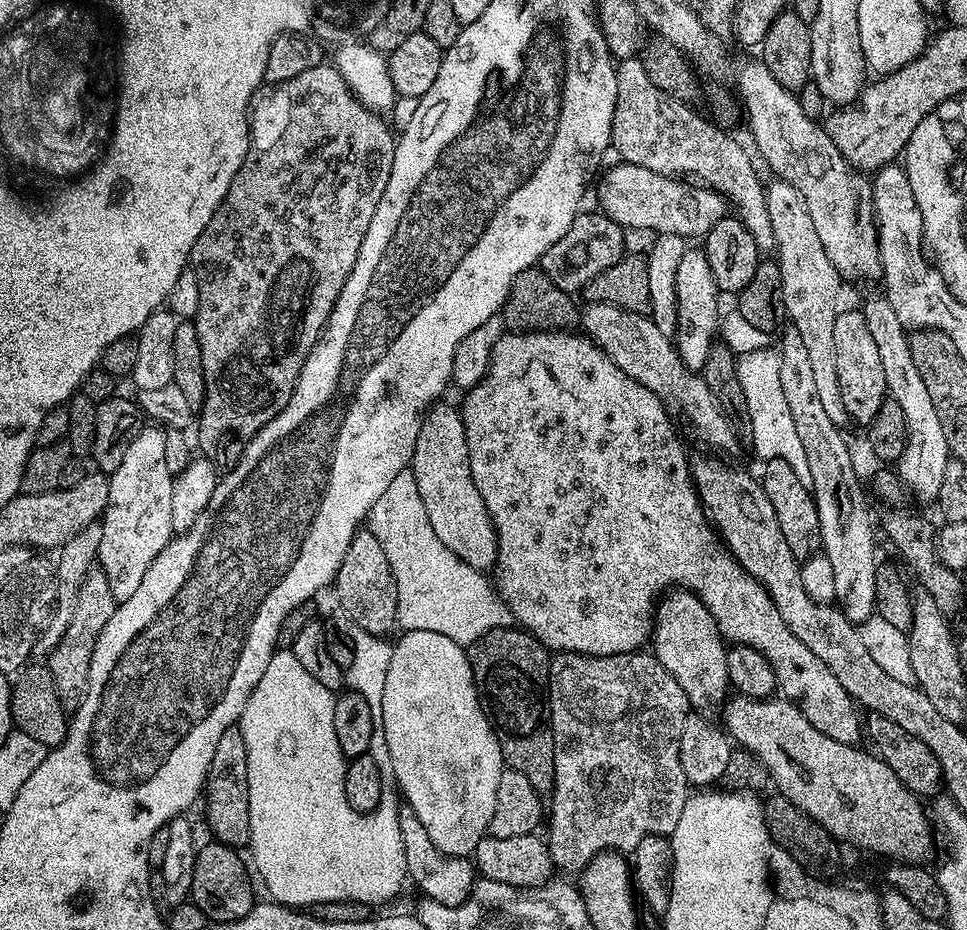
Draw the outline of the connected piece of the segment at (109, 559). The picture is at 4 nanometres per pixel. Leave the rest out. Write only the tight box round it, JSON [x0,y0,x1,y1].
[98,426,174,602]

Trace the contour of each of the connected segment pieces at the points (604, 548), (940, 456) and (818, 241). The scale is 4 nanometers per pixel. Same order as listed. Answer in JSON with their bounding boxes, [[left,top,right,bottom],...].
[[460,330,862,745],[862,294,950,504],[766,178,848,425]]

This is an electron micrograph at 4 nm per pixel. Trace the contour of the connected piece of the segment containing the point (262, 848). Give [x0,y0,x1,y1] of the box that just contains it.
[238,650,408,910]

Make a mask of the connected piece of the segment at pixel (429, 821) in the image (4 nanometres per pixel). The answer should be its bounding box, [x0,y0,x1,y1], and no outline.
[378,630,506,857]

